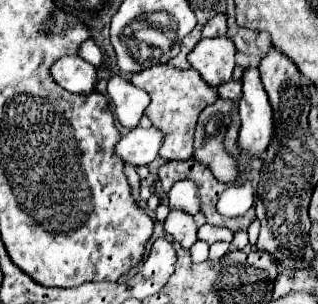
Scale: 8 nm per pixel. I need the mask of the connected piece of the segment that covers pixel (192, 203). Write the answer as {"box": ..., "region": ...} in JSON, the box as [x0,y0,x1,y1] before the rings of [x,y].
{"box":[169,181,199,215],"region":[[[177,181],[169,191],[169,209],[181,209],[189,215],[199,211],[199,191],[193,181]]]}

